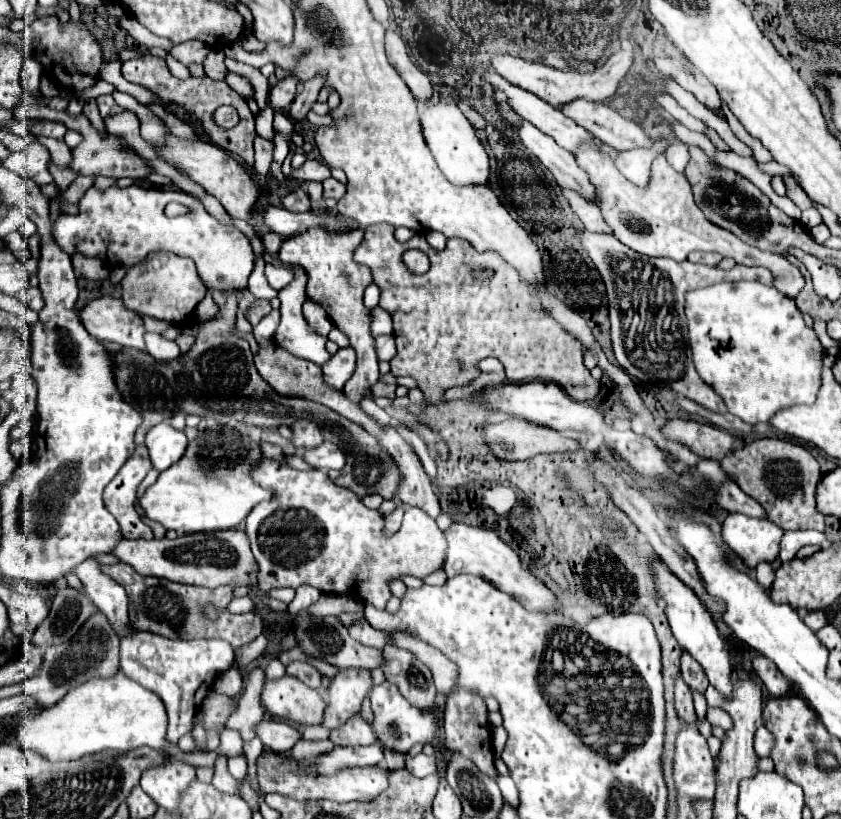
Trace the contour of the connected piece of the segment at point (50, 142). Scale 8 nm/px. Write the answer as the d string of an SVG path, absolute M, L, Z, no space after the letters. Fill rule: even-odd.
M38 136L36 138L40 144L44 144L51 154L52 161L62 167L68 167L70 160L72 159L71 149L64 144L64 142L58 142L54 138L44 138L44 136Z

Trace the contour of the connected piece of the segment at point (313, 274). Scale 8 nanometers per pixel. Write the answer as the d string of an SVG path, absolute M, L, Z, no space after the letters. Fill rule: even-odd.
M310 228L302 234L296 234L288 240L284 240L280 254L278 254L278 258L282 262L302 264L302 268L308 274L308 288L306 288L308 298L312 302L320 304L328 312L334 326L348 334L350 346L358 354L358 362L356 362L356 372L346 382L344 390L346 390L348 398L354 398L354 402L362 402L364 398L374 400L370 388L380 376L378 374L378 358L374 352L374 338L370 332L372 318L370 318L370 310L364 308L364 304L362 304L362 294L364 294L364 288L368 284L372 284L372 274L366 266L360 266L352 260L352 254L354 254L356 246L362 242L362 238L364 238L362 228L340 232L340 234L332 234L322 228ZM300 248L304 248L304 250L300 252Z

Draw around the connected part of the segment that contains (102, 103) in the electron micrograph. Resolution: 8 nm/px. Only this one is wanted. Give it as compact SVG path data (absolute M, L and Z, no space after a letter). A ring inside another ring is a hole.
M100 96L96 98L96 104L98 104L98 110L100 110L100 116L102 118L108 118L108 116L114 116L118 112L124 112L124 108L120 108L112 96Z

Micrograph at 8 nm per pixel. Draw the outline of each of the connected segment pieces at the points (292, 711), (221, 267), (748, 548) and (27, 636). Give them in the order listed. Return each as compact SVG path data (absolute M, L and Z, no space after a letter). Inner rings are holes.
M288 674L264 682L262 702L274 718L296 720L302 724L320 724L326 708L318 690L308 688L304 682Z
M132 184L128 188L110 186L104 192L98 192L92 186L82 196L78 208L80 208L78 216L62 214L52 228L54 242L66 254L74 254L78 250L86 256L100 258L108 268L112 266L130 268L144 260L154 250L170 250L178 256L192 258L206 286L218 290L246 288L248 276L254 268L254 252L248 238L238 228L222 226L204 210L200 200L182 190L144 188ZM168 202L184 204L188 208L188 214L166 218L164 206ZM76 234L80 234L80 238L76 238ZM76 240L80 244L76 244Z
M728 514L722 524L722 538L748 568L760 562L774 562L780 552L784 530L770 518L750 518L746 514Z
M12 590L8 600L12 602L4 602L4 604L10 616L10 630L16 636L20 636L24 642L30 642L38 624L48 616L48 608L42 596L36 590L30 590L28 594L18 594Z

